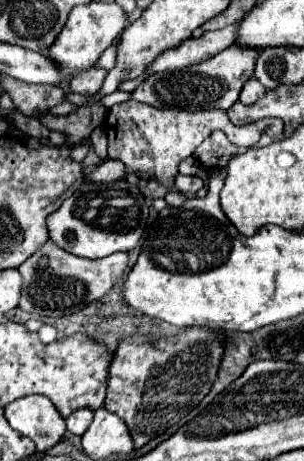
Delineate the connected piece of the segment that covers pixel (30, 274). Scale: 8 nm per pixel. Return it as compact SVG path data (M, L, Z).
M47 240L37 254L29 256L27 262L19 266L19 272L23 276L23 292L19 300L19 308L37 316L49 316L49 318L61 318L75 314L95 302L97 298L105 296L123 276L127 268L127 252L117 252L111 256L105 256L103 260L87 260L73 256L59 246L55 246L51 240Z

